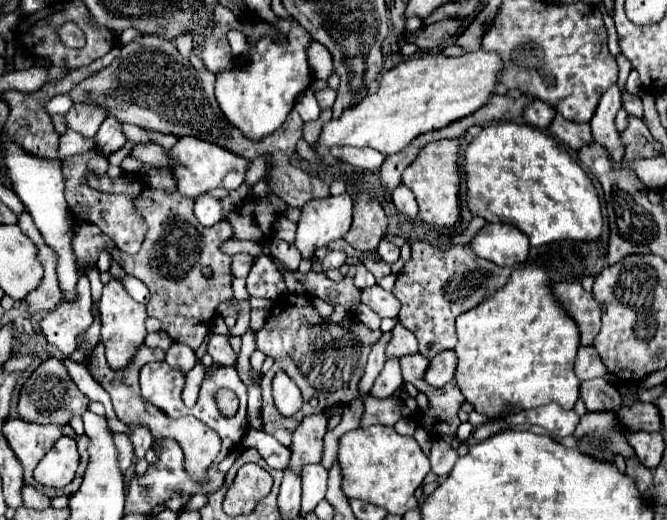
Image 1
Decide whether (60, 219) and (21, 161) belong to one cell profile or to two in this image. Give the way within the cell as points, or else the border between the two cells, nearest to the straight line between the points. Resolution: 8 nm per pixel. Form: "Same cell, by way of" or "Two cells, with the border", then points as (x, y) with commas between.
Same cell, by way of (34, 190)

